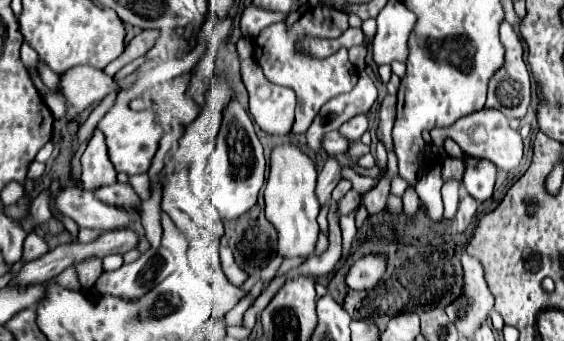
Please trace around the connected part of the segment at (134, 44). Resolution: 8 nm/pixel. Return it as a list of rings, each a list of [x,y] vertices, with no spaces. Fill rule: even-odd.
[[[142,31],[142,33],[138,33],[138,35],[126,45],[126,51],[106,67],[106,73],[108,73],[110,77],[114,77],[116,71],[120,71],[124,65],[128,65],[130,61],[134,61],[136,57],[146,55],[146,51],[148,51],[158,39],[160,39],[160,31]]]

